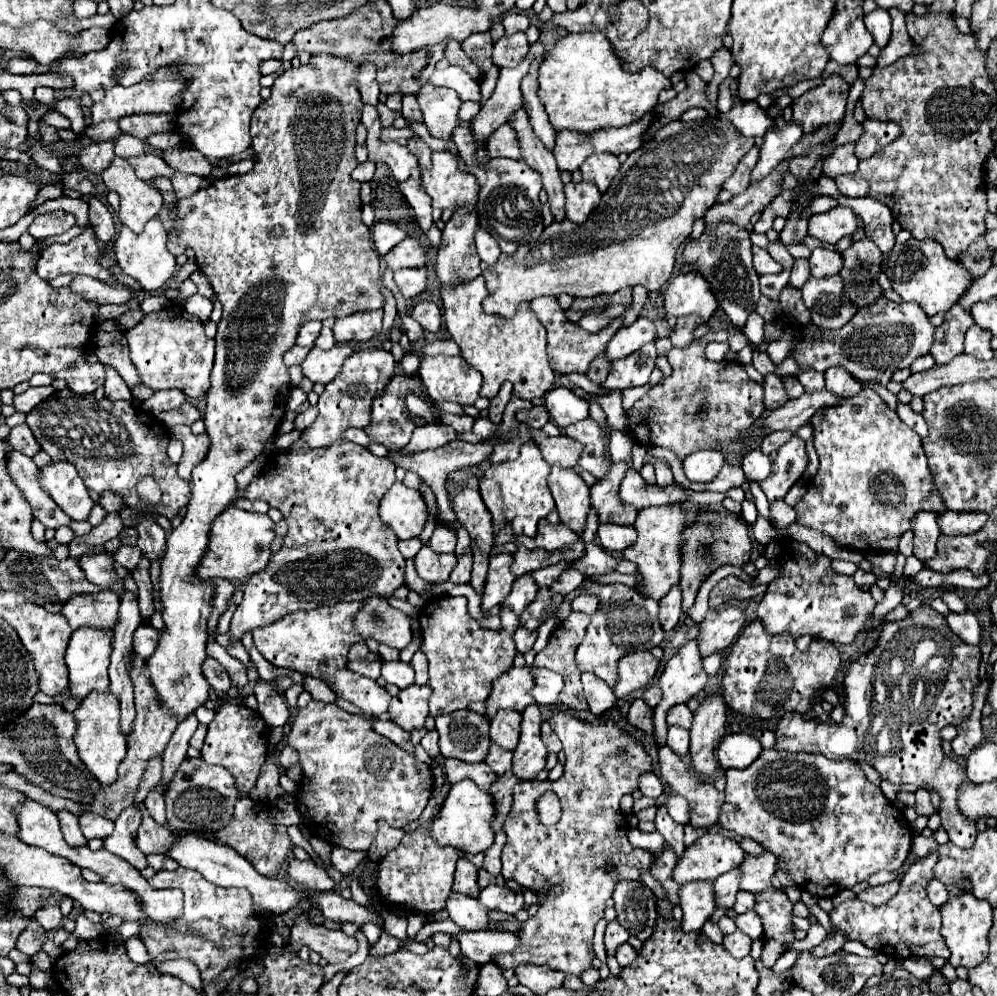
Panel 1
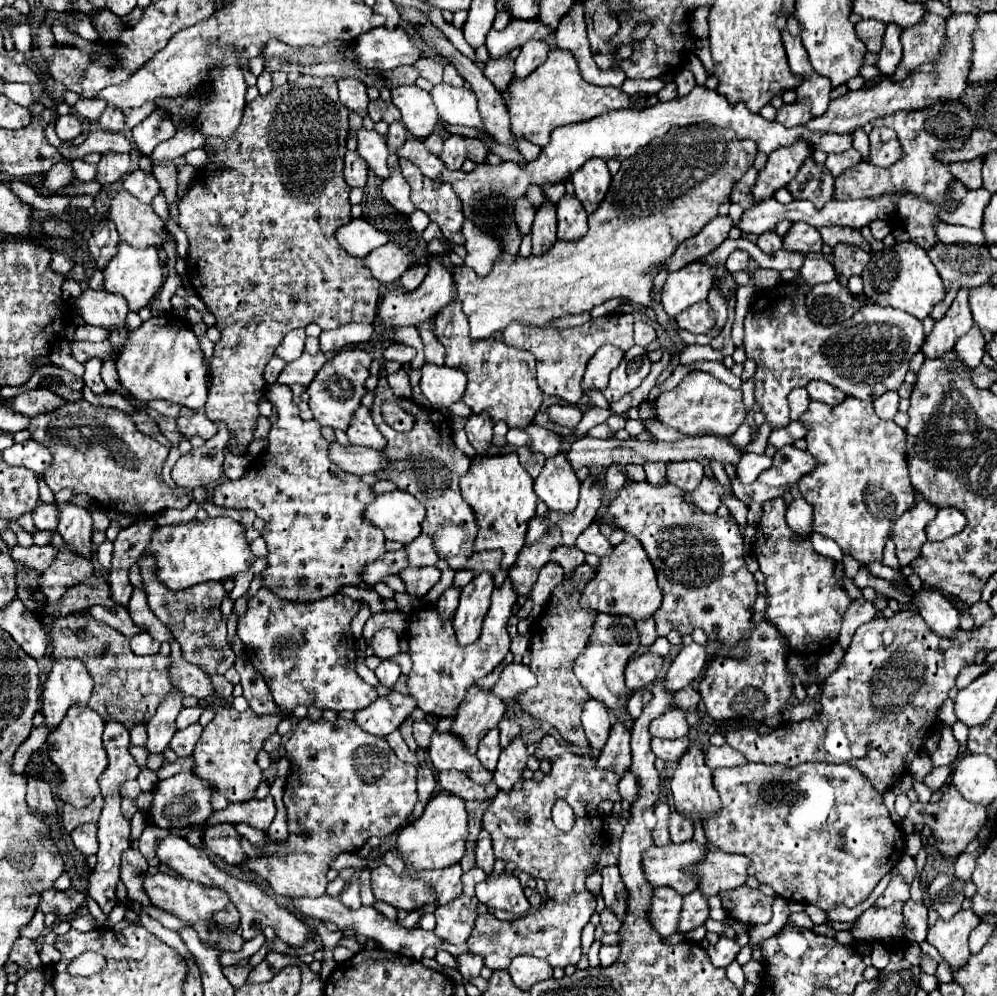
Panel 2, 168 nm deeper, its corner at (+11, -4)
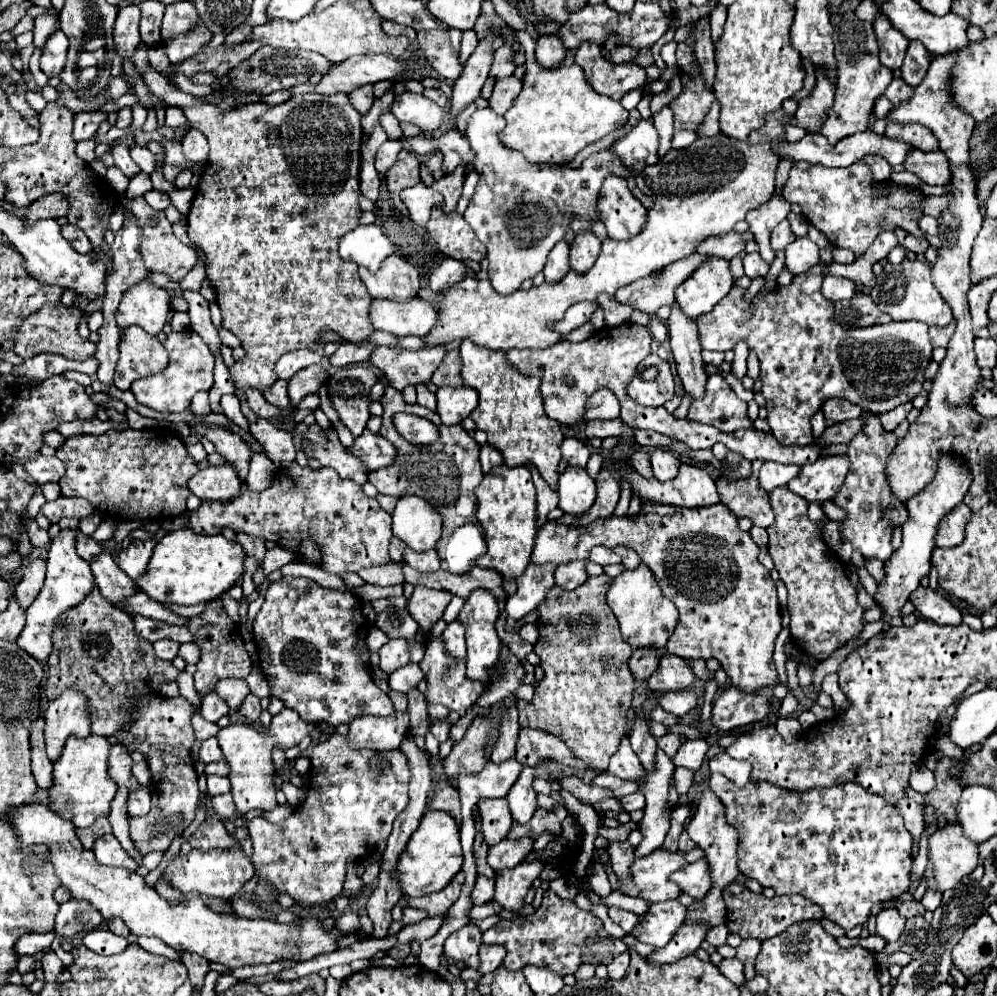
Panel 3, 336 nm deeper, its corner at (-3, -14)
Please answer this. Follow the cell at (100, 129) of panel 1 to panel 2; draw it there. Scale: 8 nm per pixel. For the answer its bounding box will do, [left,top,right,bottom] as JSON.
[56,114,82,140]

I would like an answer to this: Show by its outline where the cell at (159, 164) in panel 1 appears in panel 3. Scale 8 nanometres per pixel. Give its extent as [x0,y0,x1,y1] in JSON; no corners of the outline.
[112,144,140,178]

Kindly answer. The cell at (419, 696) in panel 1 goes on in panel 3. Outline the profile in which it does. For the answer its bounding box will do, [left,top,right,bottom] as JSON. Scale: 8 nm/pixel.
[348,712,408,750]

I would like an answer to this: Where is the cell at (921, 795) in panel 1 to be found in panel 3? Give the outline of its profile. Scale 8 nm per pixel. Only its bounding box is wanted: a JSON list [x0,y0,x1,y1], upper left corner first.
[924,822,978,892]

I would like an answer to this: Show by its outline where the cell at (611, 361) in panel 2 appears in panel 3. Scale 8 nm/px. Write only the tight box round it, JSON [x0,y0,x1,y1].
[584,390,620,420]

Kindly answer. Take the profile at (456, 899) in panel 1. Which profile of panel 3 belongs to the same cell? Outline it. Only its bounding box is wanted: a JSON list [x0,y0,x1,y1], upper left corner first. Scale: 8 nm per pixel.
[444,922,482,968]

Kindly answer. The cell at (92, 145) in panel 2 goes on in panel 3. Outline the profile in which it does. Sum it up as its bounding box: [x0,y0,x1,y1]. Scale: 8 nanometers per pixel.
[130,146,154,174]

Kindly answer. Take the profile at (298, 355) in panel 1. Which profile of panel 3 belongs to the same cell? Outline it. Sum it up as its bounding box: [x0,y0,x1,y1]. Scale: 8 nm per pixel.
[264,380,290,408]

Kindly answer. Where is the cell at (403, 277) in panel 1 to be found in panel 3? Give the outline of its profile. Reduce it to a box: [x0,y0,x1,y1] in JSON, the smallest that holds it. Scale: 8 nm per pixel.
[428,258,474,292]

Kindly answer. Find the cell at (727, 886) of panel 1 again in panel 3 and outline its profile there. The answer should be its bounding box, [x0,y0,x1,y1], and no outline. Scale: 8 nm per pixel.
[648,922,710,964]

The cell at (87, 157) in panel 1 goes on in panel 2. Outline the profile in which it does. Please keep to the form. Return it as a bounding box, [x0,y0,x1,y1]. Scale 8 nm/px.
[38,160,74,196]

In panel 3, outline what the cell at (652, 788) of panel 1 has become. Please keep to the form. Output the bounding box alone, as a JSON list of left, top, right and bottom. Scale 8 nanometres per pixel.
[620,792,644,812]

